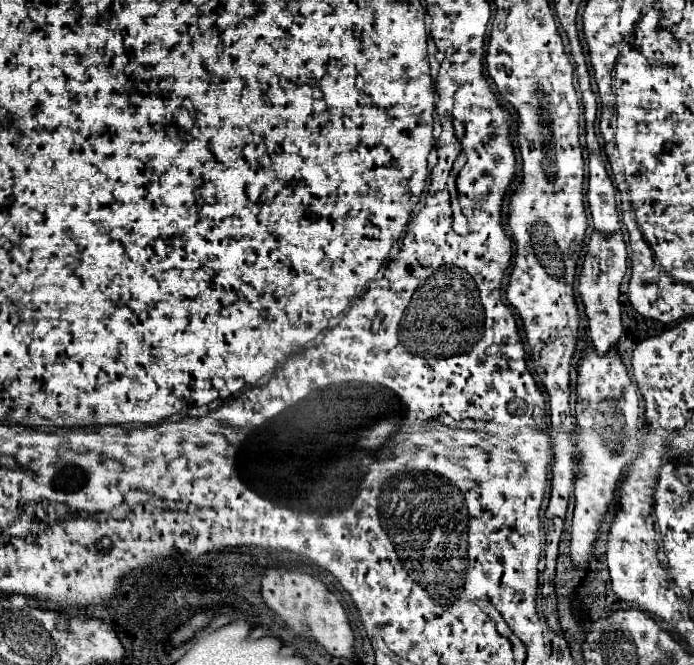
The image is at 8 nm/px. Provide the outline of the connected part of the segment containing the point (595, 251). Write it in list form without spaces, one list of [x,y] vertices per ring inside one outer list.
[[[594,229],[578,277],[578,293],[584,303],[584,313],[590,321],[590,339],[600,353],[606,353],[612,345],[616,345],[622,335],[620,283],[624,273],[626,273],[626,243],[622,231],[614,233],[614,237],[602,237],[602,233]]]

